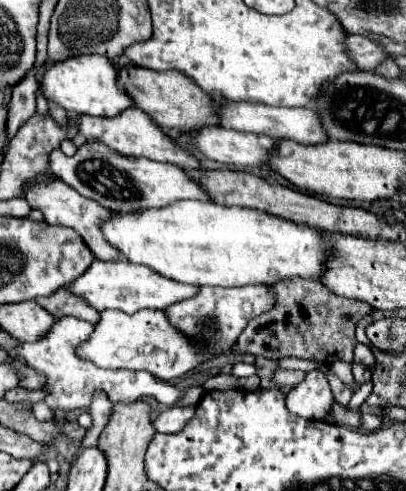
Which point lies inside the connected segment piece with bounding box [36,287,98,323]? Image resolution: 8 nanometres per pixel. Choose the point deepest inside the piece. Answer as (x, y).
(60, 303)

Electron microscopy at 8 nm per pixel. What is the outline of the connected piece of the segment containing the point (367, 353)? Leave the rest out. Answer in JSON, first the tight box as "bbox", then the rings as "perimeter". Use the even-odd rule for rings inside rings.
{"bbox":[354,343,374,367],"perimeter":[[[357,343],[354,349],[354,362],[361,363],[366,367],[374,365],[374,355],[372,355],[372,351],[368,349],[368,346]]]}

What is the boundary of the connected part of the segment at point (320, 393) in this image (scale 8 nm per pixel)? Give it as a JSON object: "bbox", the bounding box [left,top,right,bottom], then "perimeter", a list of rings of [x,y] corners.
{"bbox":[286,369,334,419],"perimeter":[[[312,369],[306,373],[304,381],[296,385],[286,395],[286,407],[292,415],[306,417],[306,419],[328,419],[328,411],[334,403],[330,385],[326,375],[320,369]]]}

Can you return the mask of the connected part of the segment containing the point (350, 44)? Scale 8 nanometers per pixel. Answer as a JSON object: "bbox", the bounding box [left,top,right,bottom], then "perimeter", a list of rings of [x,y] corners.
{"bbox":[344,35,386,71],"perimeter":[[[346,35],[344,45],[346,45],[348,57],[358,65],[358,69],[364,69],[364,71],[374,71],[380,65],[380,61],[386,57],[380,45],[376,45],[374,41],[362,35]]]}

